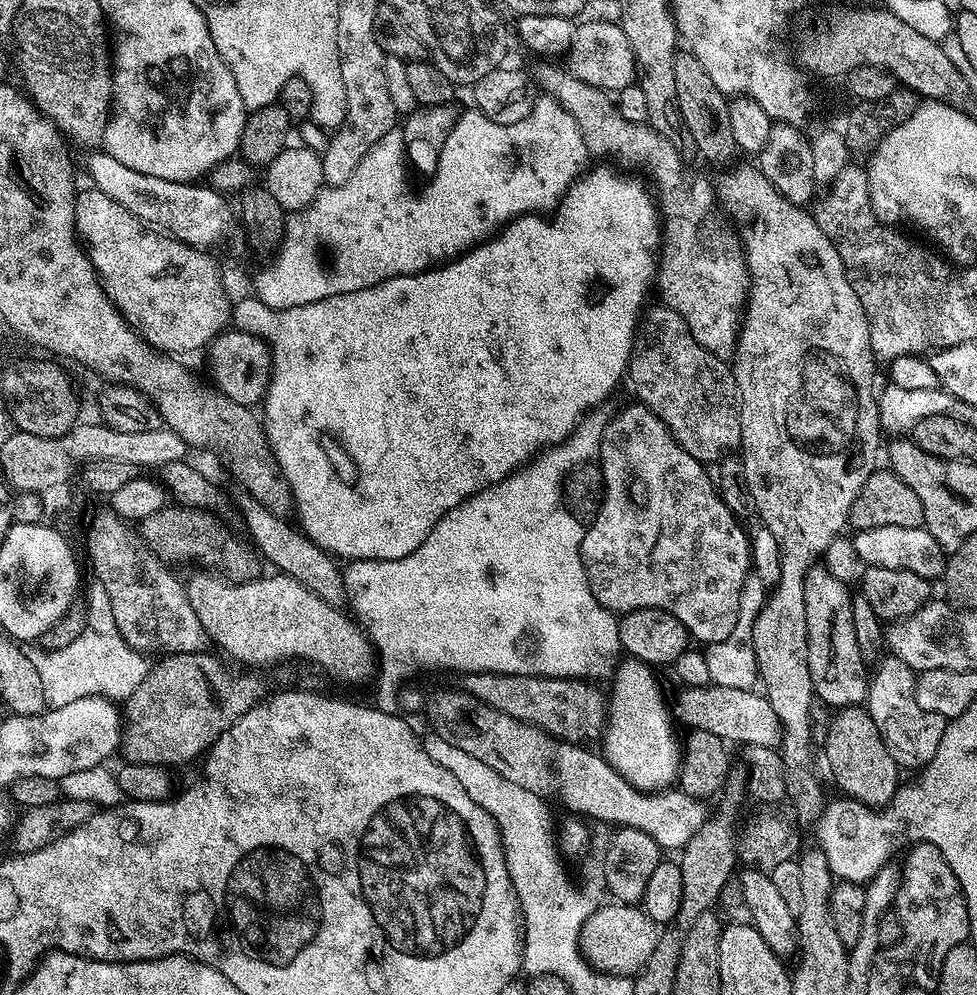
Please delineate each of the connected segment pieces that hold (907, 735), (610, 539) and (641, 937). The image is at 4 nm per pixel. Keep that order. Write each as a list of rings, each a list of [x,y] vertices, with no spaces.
[[[885,656],[868,681],[866,711],[870,718],[874,718],[874,726],[878,726],[878,734],[882,734],[882,742],[886,742],[886,750],[890,750],[890,758],[894,758],[896,765],[904,770],[920,770],[930,762],[930,758],[934,758],[934,754],[938,754],[938,742],[942,742],[946,721],[944,717],[930,714],[918,706],[917,673],[895,656]]]
[[[632,402],[629,408],[622,409],[608,425],[603,425],[598,449],[598,467],[606,485],[604,501],[601,502],[598,514],[592,519],[592,523],[587,525],[584,541],[580,547],[588,585],[590,590],[596,588],[593,592],[594,598],[600,596],[598,602],[604,600],[601,604],[603,608],[607,604],[612,604],[609,612],[613,614],[633,612],[639,608],[666,610],[674,618],[678,618],[682,626],[686,626],[689,637],[693,641],[701,640],[704,646],[722,643],[723,640],[729,638],[738,620],[739,599],[742,595],[743,584],[750,575],[750,536],[747,531],[744,533],[744,528],[740,525],[743,523],[728,509],[726,502],[720,497],[713,477],[712,480],[708,477],[709,469],[690,454],[686,454],[684,447],[672,437],[672,431],[645,404],[639,402]]]
[[[608,902],[605,908],[588,912],[586,922],[580,931],[580,952],[588,963],[598,972],[606,972],[610,976],[632,976],[640,971],[643,965],[654,953],[658,937],[658,926],[644,913],[643,907],[635,904]]]

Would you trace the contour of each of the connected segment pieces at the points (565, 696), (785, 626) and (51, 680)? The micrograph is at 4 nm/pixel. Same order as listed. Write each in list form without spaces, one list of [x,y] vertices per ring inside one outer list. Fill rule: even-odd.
[[[465,672],[459,677],[459,687],[480,703],[510,714],[510,718],[533,724],[541,732],[560,742],[573,746],[583,745],[584,740],[601,739],[606,728],[606,696],[595,683],[587,679],[554,678],[553,676],[523,676],[501,672]]]
[[[759,167],[740,168],[733,174],[732,178],[733,180],[725,182],[724,192],[722,188],[722,200],[729,209],[746,216],[742,219],[738,231],[744,241],[744,253],[748,258],[751,290],[750,311],[742,324],[738,341],[738,355],[735,357],[735,360],[737,360],[736,364],[734,363],[736,394],[740,397],[740,421],[742,422],[742,438],[740,439],[739,451],[744,452],[744,456],[742,455],[742,471],[750,494],[754,498],[755,515],[760,516],[759,523],[763,527],[769,528],[774,534],[774,538],[778,538],[781,562],[778,582],[771,585],[770,591],[767,593],[767,600],[753,624],[753,652],[757,658],[757,670],[759,679],[762,681],[763,695],[768,697],[770,706],[780,723],[778,753],[787,772],[784,782],[787,788],[787,799],[792,800],[792,808],[796,811],[795,823],[800,826],[803,826],[803,824],[811,824],[812,826],[823,815],[826,799],[824,800],[824,788],[820,785],[819,778],[808,769],[812,764],[812,749],[814,749],[811,736],[811,710],[814,703],[814,693],[812,691],[812,679],[810,678],[810,666],[808,665],[808,639],[806,638],[806,578],[808,577],[808,571],[817,567],[818,561],[830,546],[830,542],[834,542],[837,536],[845,531],[844,528],[848,524],[848,512],[852,508],[854,498],[860,492],[866,478],[870,478],[870,474],[877,471],[878,468],[876,455],[879,452],[881,455],[882,452],[882,444],[880,448],[880,432],[882,433],[880,405],[877,397],[875,395],[872,397],[872,384],[868,381],[868,375],[875,370],[877,361],[874,359],[872,343],[870,342],[872,327],[869,326],[866,314],[862,310],[862,302],[858,302],[858,294],[854,294],[854,286],[850,286],[848,272],[844,268],[838,250],[830,242],[830,238],[826,238],[826,234],[822,234],[822,230],[816,225],[815,215],[811,211],[803,210],[799,205],[791,204],[788,200],[782,198],[775,186],[764,179]],[[743,186],[751,186],[748,194],[742,194]]]
[[[95,590],[88,596],[86,604],[85,629],[70,646],[41,655],[37,674],[42,680],[42,689],[51,707],[66,706],[74,698],[106,696],[117,702],[127,701],[134,690],[146,678],[150,664],[145,653],[131,648],[122,638],[114,622],[114,610],[110,598],[103,590]]]

